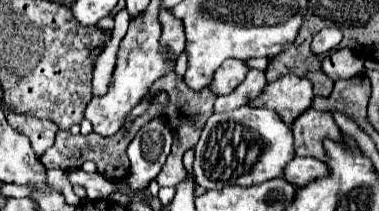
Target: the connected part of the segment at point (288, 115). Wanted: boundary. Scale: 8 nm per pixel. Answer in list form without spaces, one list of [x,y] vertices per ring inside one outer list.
[[[287,75],[279,77],[279,81],[267,83],[267,89],[263,89],[263,93],[255,97],[255,101],[249,101],[249,105],[273,109],[283,123],[291,125],[295,117],[299,117],[303,111],[309,109],[311,101],[313,101],[311,81]]]

